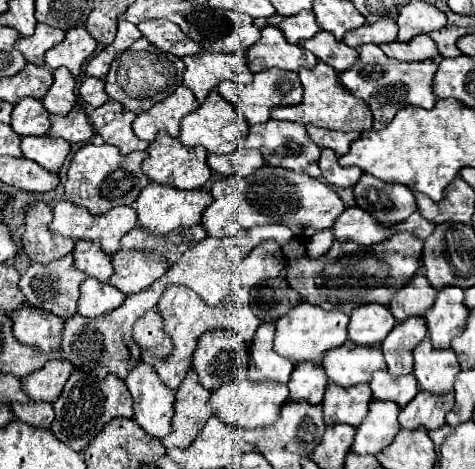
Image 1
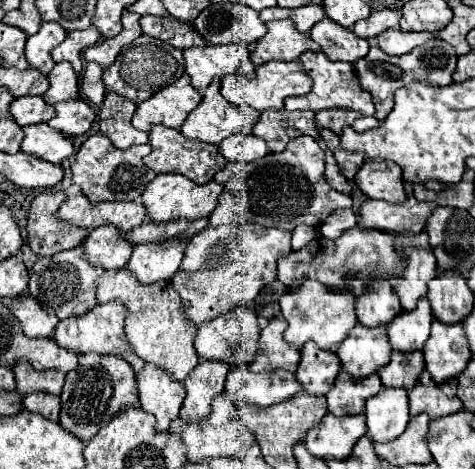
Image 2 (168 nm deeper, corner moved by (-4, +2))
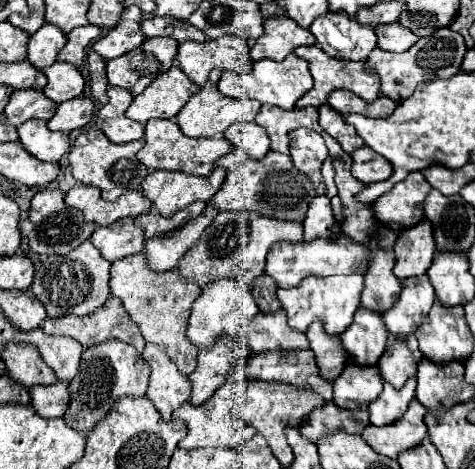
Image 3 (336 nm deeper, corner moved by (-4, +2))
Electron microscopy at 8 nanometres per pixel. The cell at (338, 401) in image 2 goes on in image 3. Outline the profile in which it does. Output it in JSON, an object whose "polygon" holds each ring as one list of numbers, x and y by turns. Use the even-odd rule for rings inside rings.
{"polygon":[[347,364,343,374,339,374,335,380,333,390,333,402,339,408,365,410,367,404,381,394,383,382,377,368,359,368]]}

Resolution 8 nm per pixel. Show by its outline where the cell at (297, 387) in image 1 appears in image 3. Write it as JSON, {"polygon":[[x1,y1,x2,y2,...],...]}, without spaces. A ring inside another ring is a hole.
{"polygon":[[315,322,307,330,307,338,311,350,315,352,315,362,319,366,319,374,325,382,333,382,345,366,345,350,337,336,329,336,323,332,321,322]]}

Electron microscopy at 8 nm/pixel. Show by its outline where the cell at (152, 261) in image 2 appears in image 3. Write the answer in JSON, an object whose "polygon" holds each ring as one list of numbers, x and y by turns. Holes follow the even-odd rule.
{"polygon":[[207,204,205,212,187,222,183,228,179,228,177,232,171,232,171,236,155,236,151,240,145,242,145,256,147,256,147,264,151,270,155,272,167,272,173,270,179,262,179,258,191,248,195,246,195,242,201,238,203,230,211,224,211,220,217,216,215,208,211,204]]}

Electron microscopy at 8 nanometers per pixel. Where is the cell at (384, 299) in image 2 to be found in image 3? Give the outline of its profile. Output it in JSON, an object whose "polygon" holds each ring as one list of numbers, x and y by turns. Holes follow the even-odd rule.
{"polygon":[[373,250,369,268,365,272,365,288,361,292,361,308,373,312,387,312,399,298,401,282,393,274,393,252]]}

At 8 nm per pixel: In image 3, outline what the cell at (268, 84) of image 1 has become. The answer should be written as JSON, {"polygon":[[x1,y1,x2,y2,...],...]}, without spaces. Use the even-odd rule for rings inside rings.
{"polygon":[[289,54,283,62,275,62,275,60,259,60,253,64,253,72,251,74,239,74,239,72,223,72,221,80,219,80,219,92,223,96,235,96,235,98,251,98,251,100,259,100,261,104,271,104,271,106,279,106,283,110,291,110,295,106,295,102,313,86,313,78,309,74,307,62,297,58,295,54]]}

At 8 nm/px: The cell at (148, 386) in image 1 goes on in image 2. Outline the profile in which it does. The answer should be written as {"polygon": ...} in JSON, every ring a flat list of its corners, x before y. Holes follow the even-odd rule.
{"polygon":[[145,364,137,372,137,390,141,398,141,408,157,418,157,430,169,430,173,418,179,416,185,388,181,382,173,380,169,372,155,364]]}

